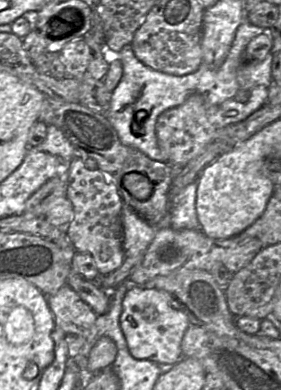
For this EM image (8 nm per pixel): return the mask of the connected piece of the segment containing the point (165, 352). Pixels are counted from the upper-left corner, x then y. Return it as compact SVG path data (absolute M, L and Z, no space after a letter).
M133 286L126 292L122 302L120 327L129 352L135 359L175 365L182 358L181 343L189 326L187 313L172 307L170 297L160 290Z

